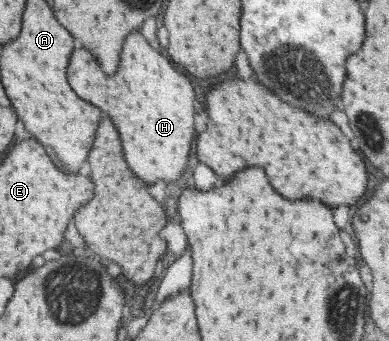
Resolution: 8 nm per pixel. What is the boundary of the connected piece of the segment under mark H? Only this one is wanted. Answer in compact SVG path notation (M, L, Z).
M131 33L125 43L123 43L123 53L121 53L121 63L117 75L109 77L101 71L99 63L95 57L91 57L85 49L75 49L71 55L71 63L67 69L67 79L71 79L71 89L85 101L93 103L101 111L105 111L113 125L117 127L123 143L123 157L129 165L129 169L141 177L147 185L155 185L157 181L167 181L173 183L182 178L183 169L189 161L189 151L191 143L195 137L195 93L189 83L189 79L181 73L175 71L173 63L169 59L163 59L159 51L151 49L149 43L143 39L141 33Z

